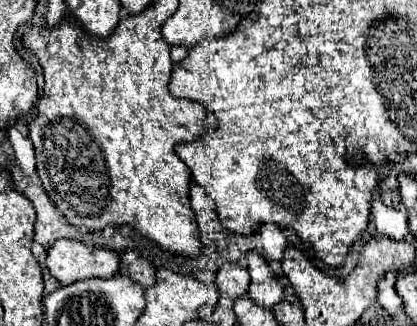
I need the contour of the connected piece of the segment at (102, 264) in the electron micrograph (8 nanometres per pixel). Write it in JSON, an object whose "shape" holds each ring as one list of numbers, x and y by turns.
{"shape":[[59,239,47,249,47,269,61,285,77,279,109,279,119,271,119,253,75,239]]}

